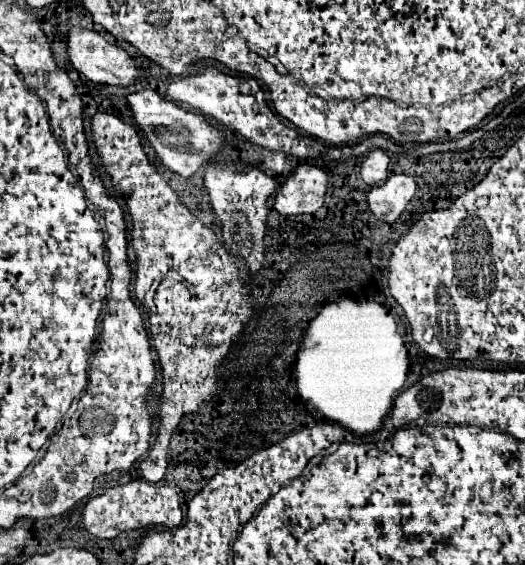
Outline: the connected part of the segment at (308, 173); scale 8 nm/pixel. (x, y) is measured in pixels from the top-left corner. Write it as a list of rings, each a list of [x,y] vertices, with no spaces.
[[[307,163],[299,165],[279,187],[273,207],[285,217],[315,213],[323,205],[325,189],[327,175],[323,169]]]

